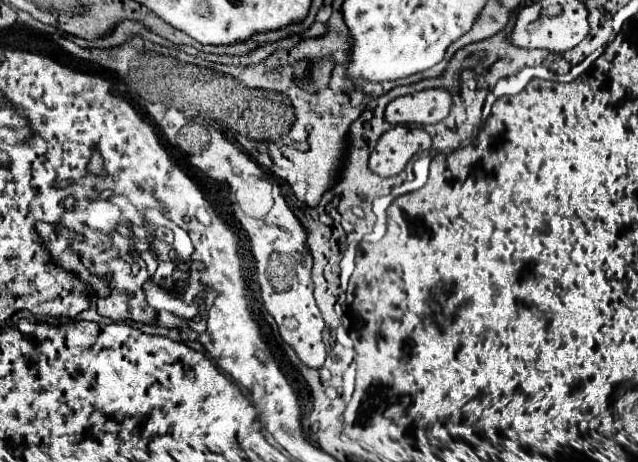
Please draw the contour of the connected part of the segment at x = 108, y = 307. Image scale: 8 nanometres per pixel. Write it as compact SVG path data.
M112 288L112 292L109 296L104 298L96 299L96 308L100 315L111 319L113 322L124 321L126 319L130 319L129 317L129 293L125 293L125 291L115 291Z

